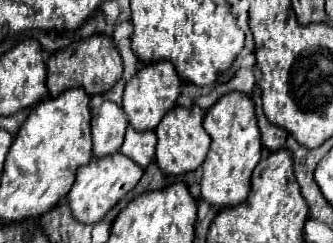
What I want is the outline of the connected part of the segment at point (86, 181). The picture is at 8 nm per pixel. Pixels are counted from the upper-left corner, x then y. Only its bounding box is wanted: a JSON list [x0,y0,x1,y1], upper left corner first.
[68,152,142,224]

